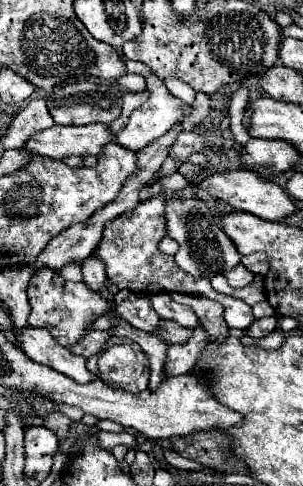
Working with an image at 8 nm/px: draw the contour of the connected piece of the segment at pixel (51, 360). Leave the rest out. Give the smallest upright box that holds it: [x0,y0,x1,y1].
[18,328,96,384]

